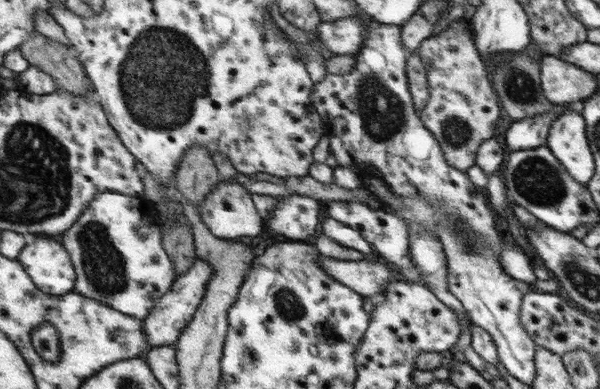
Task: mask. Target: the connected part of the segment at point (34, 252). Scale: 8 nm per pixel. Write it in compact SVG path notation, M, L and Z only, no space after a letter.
M47 235L33 236L18 260L45 293L66 296L78 287L74 258L63 242Z

